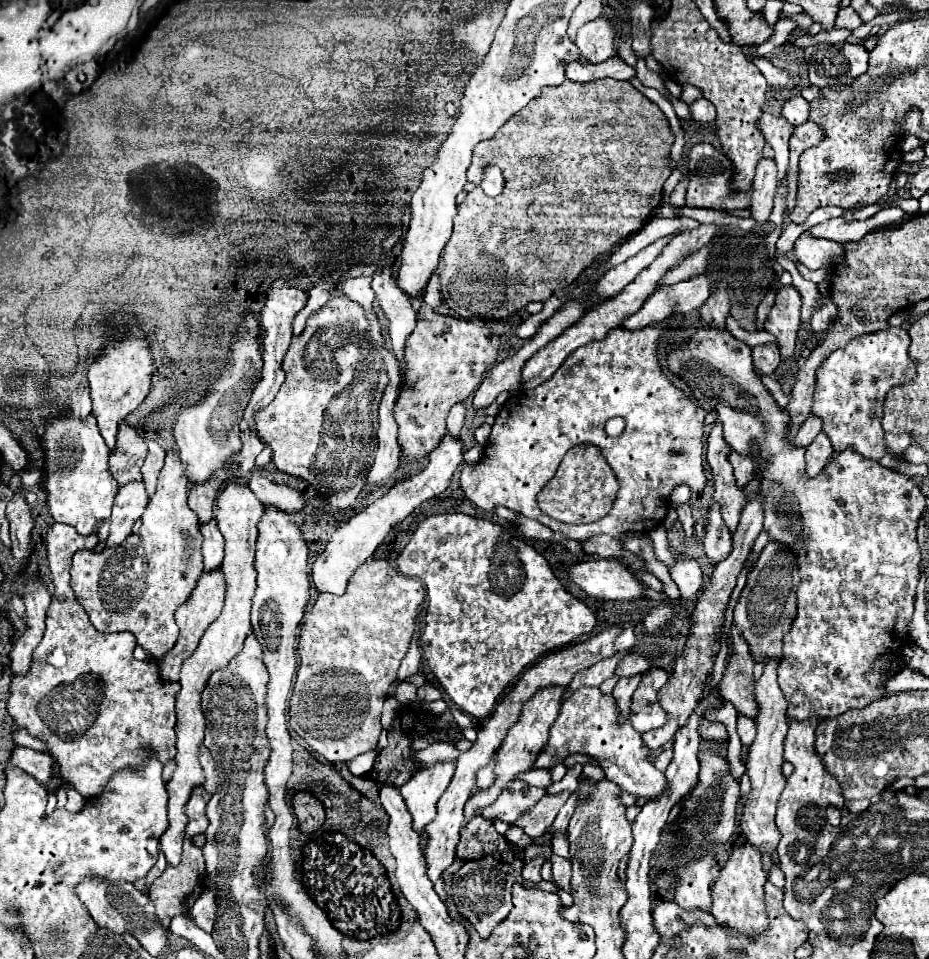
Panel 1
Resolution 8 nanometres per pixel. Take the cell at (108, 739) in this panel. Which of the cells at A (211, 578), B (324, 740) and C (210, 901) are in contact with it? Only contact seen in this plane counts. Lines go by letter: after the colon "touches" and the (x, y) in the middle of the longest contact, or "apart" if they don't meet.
A: touches (163, 677)
B: apart
C: apart

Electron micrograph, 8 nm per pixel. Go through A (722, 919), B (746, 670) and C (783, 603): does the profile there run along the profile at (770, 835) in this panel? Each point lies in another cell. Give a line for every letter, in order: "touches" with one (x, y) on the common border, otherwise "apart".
A: touches (755, 846)
B: touches (754, 700)
C: touches (773, 660)

